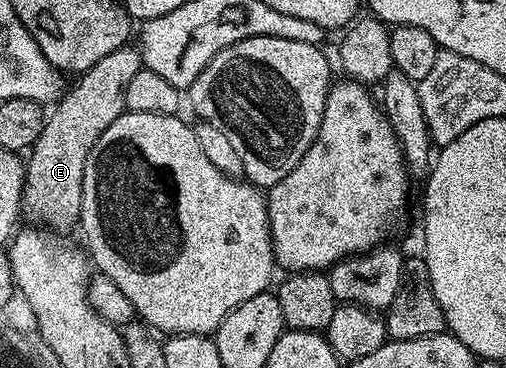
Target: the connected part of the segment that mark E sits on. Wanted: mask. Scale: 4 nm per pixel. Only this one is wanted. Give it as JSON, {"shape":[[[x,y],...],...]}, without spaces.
{"shape":[[[133,45],[108,52],[104,60],[96,60],[81,75],[74,87],[67,89],[47,117],[40,136],[28,151],[26,179],[22,189],[25,217],[54,232],[70,230],[79,225],[84,196],[84,168],[96,140],[126,110],[126,82],[143,70],[142,55]]]}

